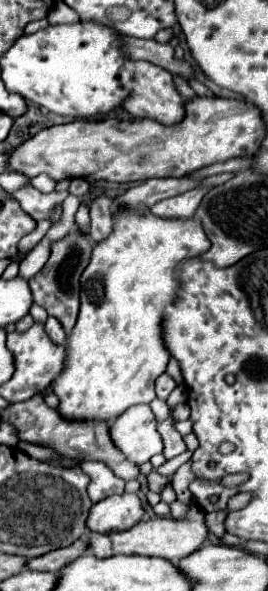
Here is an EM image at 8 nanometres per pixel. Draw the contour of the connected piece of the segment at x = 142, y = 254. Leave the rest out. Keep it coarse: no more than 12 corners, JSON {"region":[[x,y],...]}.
{"region":[[113,205],[79,283],[59,413],[155,399],[197,217]]}

